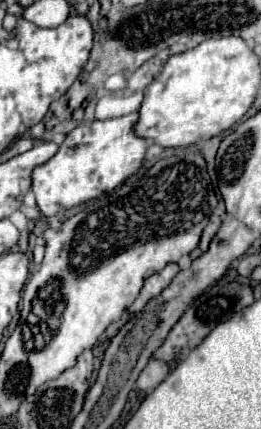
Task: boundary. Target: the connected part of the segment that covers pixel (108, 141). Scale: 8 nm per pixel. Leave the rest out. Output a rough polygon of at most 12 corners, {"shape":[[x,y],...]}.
{"shape":[[138,114],[80,124],[32,174],[40,212],[80,206],[142,168]]}

